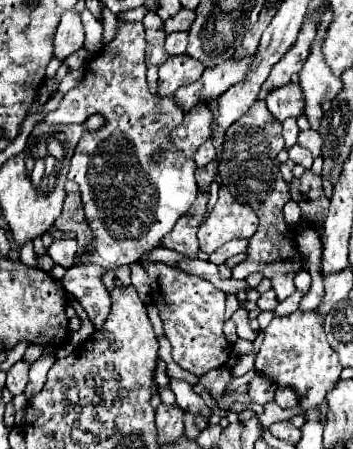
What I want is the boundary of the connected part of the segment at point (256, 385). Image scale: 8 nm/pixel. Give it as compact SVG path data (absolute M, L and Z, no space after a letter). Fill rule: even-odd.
M257 374L257 376L251 380L251 384L249 384L249 396L251 396L251 400L253 400L255 404L261 404L261 406L273 402L275 390L277 390L277 384L271 382L269 378L265 378L263 374Z

